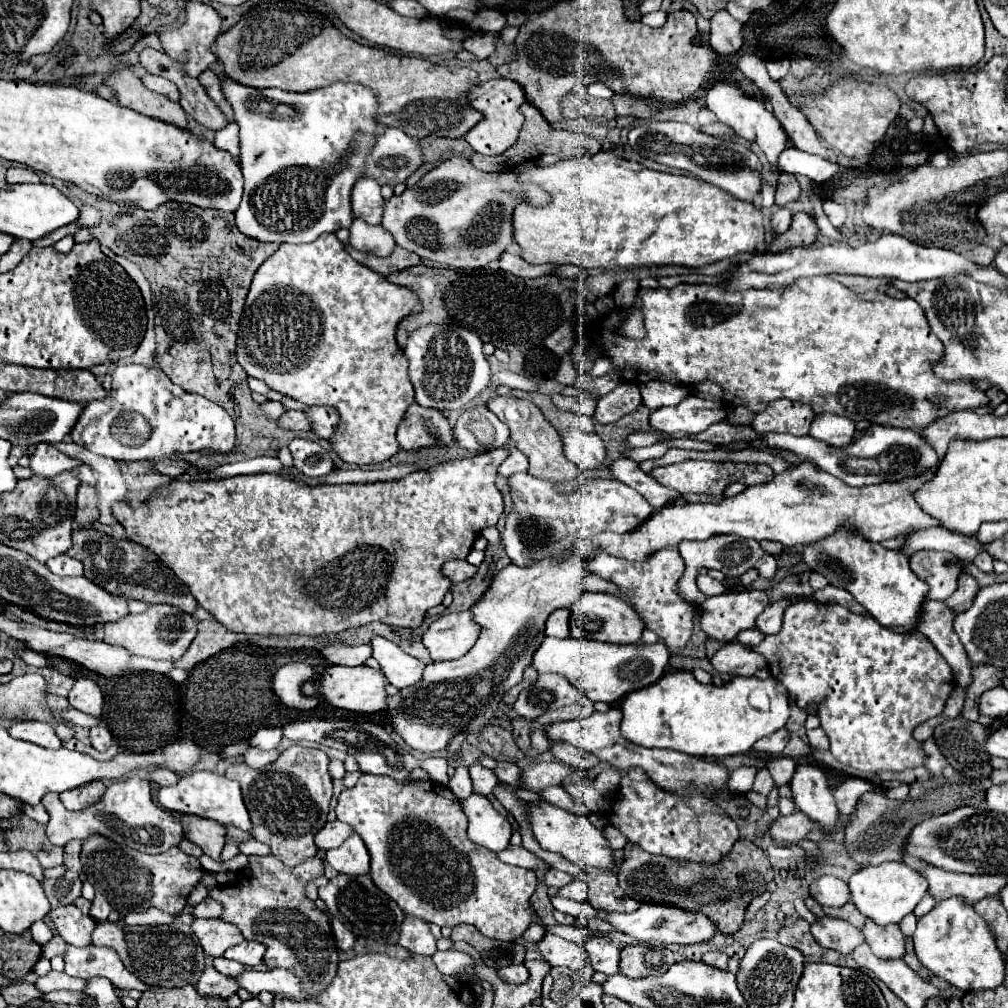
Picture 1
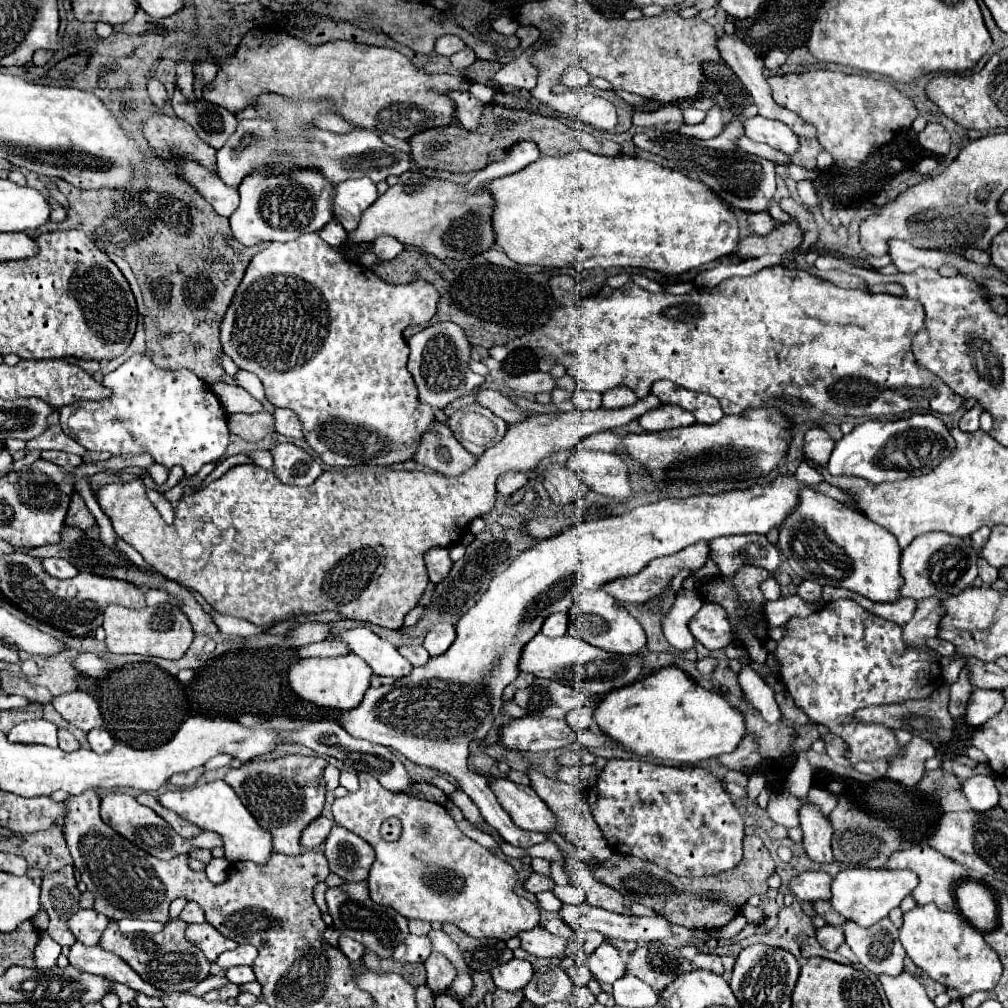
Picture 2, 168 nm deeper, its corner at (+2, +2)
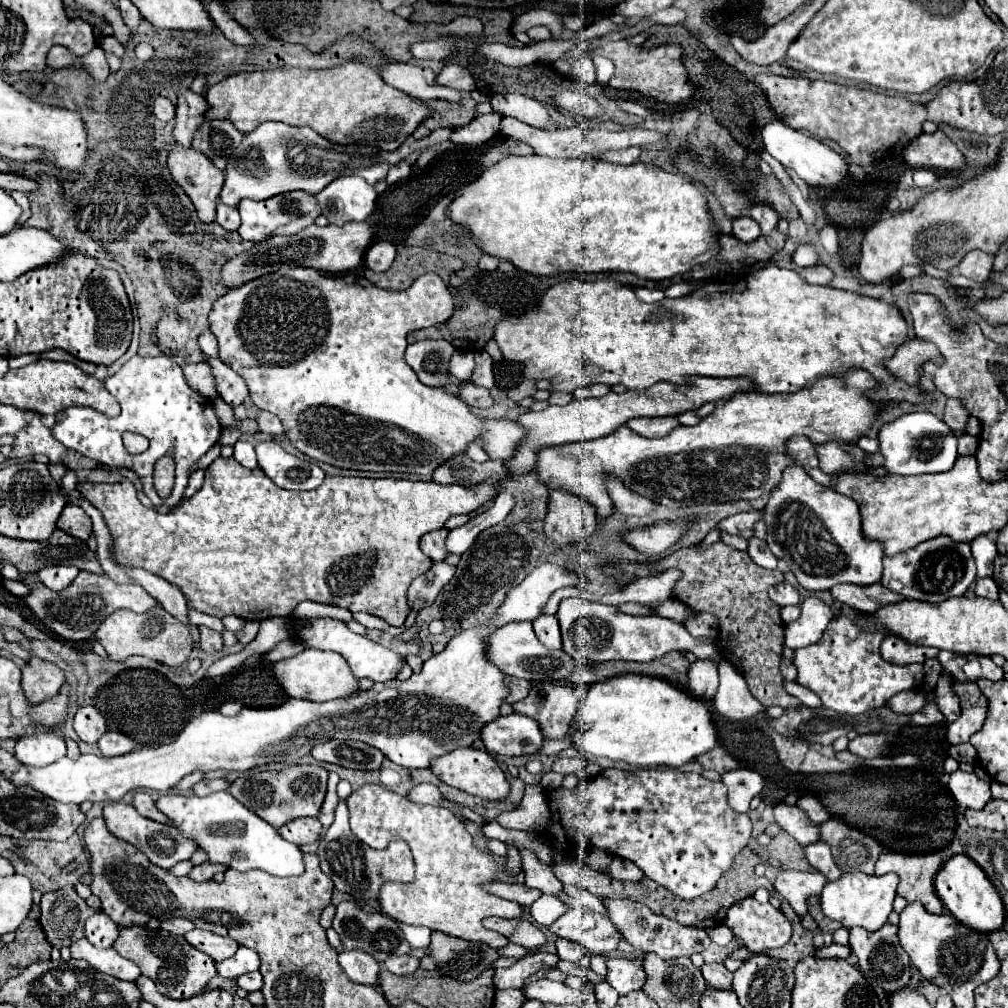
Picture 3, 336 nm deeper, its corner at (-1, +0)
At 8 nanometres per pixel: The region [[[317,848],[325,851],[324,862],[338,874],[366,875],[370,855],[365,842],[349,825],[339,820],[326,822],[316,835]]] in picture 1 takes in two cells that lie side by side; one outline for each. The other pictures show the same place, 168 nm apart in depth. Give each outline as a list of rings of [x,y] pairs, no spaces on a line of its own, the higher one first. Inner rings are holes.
[[[339,820],[334,821],[334,823],[326,822],[323,829],[316,835],[317,848],[325,852],[337,848],[353,834],[355,834],[355,830],[349,824]]]
[[[353,834],[339,847],[325,852],[324,862],[338,874],[366,875],[370,871],[370,855],[359,834]]]

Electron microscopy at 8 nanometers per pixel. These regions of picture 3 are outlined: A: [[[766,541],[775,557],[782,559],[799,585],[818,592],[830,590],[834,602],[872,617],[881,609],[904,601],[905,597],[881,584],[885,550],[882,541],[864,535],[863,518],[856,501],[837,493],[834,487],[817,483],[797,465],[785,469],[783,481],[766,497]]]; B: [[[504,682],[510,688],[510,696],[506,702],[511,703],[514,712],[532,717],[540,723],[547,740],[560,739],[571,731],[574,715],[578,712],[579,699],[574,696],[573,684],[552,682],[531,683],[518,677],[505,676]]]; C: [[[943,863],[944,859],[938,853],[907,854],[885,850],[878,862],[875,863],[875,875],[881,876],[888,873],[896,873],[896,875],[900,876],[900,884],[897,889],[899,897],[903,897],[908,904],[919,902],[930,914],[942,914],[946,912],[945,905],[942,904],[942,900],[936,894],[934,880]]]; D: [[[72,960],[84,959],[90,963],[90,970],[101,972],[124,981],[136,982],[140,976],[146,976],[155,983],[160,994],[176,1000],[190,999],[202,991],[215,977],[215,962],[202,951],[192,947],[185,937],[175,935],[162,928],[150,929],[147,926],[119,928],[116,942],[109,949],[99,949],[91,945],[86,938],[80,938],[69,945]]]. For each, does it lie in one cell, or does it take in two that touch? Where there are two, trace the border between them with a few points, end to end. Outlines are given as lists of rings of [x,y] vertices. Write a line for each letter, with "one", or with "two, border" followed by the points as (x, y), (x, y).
A: two, border (880, 584), (860, 587), (851, 583), (841, 583), (829, 589)
B: two, border (533, 685), (524, 698), (512, 704)
C: one
D: two, border (112, 947), (125, 958), (129, 958), (139, 968), (142, 975)

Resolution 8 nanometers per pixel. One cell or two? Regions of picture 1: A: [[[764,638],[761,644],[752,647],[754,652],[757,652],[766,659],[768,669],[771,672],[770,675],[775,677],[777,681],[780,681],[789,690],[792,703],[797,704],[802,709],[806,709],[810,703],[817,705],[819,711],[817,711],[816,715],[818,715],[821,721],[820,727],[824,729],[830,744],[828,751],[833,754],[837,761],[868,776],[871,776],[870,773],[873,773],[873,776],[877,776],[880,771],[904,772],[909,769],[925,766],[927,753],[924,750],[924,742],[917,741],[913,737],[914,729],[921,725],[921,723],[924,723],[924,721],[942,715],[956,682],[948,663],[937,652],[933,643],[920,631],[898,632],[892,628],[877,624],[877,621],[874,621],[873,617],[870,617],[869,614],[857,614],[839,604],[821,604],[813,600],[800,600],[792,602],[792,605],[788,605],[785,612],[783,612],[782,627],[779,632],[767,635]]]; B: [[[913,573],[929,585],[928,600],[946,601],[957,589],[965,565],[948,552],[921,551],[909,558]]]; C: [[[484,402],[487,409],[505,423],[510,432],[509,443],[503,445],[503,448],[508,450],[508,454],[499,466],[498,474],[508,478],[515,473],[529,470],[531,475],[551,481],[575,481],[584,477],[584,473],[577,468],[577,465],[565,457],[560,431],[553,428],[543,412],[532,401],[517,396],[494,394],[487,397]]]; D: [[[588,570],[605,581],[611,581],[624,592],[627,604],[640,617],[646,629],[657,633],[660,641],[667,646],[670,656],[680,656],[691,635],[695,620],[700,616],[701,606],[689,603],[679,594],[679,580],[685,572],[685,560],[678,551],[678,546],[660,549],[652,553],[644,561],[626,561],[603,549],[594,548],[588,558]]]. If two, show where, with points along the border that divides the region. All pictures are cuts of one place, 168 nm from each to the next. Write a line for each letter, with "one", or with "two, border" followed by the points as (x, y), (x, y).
A: one
B: one
C: two, border (509, 443), (512, 443), (527, 457), (528, 469)
D: one

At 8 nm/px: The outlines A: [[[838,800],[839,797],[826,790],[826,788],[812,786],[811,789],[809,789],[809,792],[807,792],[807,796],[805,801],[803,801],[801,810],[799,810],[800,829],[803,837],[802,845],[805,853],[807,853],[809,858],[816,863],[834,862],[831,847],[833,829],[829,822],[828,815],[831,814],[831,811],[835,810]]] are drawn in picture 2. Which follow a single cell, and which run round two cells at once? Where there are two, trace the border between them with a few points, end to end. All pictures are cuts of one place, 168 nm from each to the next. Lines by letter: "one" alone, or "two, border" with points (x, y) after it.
A: two, border (804, 801), (814, 804), (827, 816)

